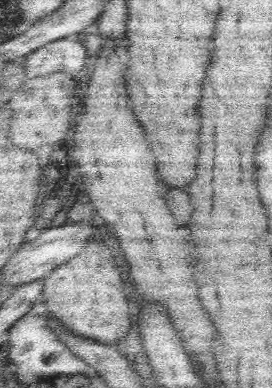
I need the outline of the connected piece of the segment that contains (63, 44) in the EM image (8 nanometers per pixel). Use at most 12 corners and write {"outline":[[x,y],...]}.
{"outline":[[75,37],[26,56],[28,78],[60,70],[78,74],[86,49]]}

